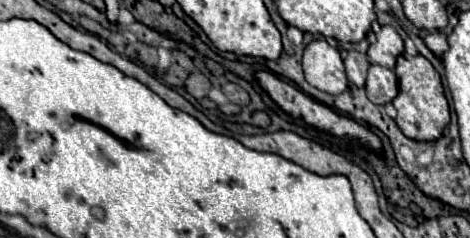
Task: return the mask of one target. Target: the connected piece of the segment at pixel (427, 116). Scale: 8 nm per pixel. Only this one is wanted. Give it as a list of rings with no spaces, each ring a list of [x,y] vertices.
[[[403,52],[397,58],[395,74],[399,80],[399,94],[393,100],[393,106],[397,108],[397,118],[395,118],[397,126],[401,128],[403,134],[407,134],[407,138],[427,140],[427,142],[437,140],[443,128],[449,124],[449,104],[443,94],[443,86],[437,70],[421,54],[409,56],[407,52]]]

